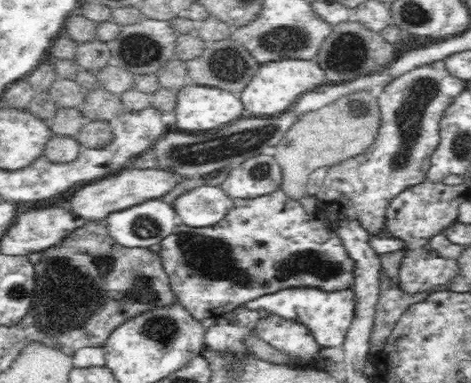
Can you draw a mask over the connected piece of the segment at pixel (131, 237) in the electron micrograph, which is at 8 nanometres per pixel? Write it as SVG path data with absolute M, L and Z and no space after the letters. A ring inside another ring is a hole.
M156 199L109 214L102 222L108 234L122 248L149 248L169 237L177 225L182 224L182 219L171 203Z

